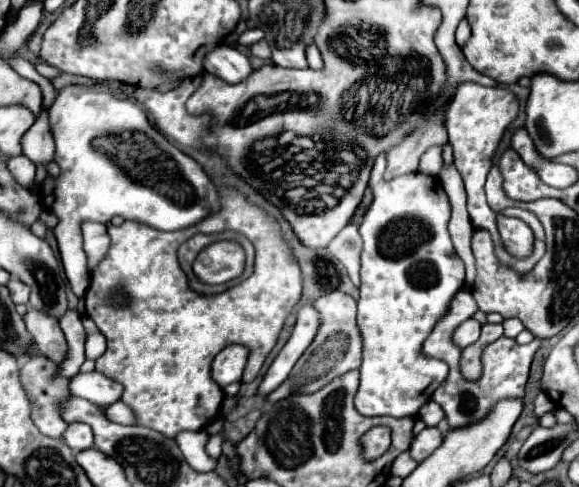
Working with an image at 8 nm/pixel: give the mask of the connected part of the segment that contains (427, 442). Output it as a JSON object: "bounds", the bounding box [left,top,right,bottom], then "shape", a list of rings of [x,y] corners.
{"bounds":[411,427,443,463],"shape":[[[425,427],[411,443],[411,457],[421,463],[423,459],[427,459],[443,441],[443,435],[439,433],[437,427]]]}

